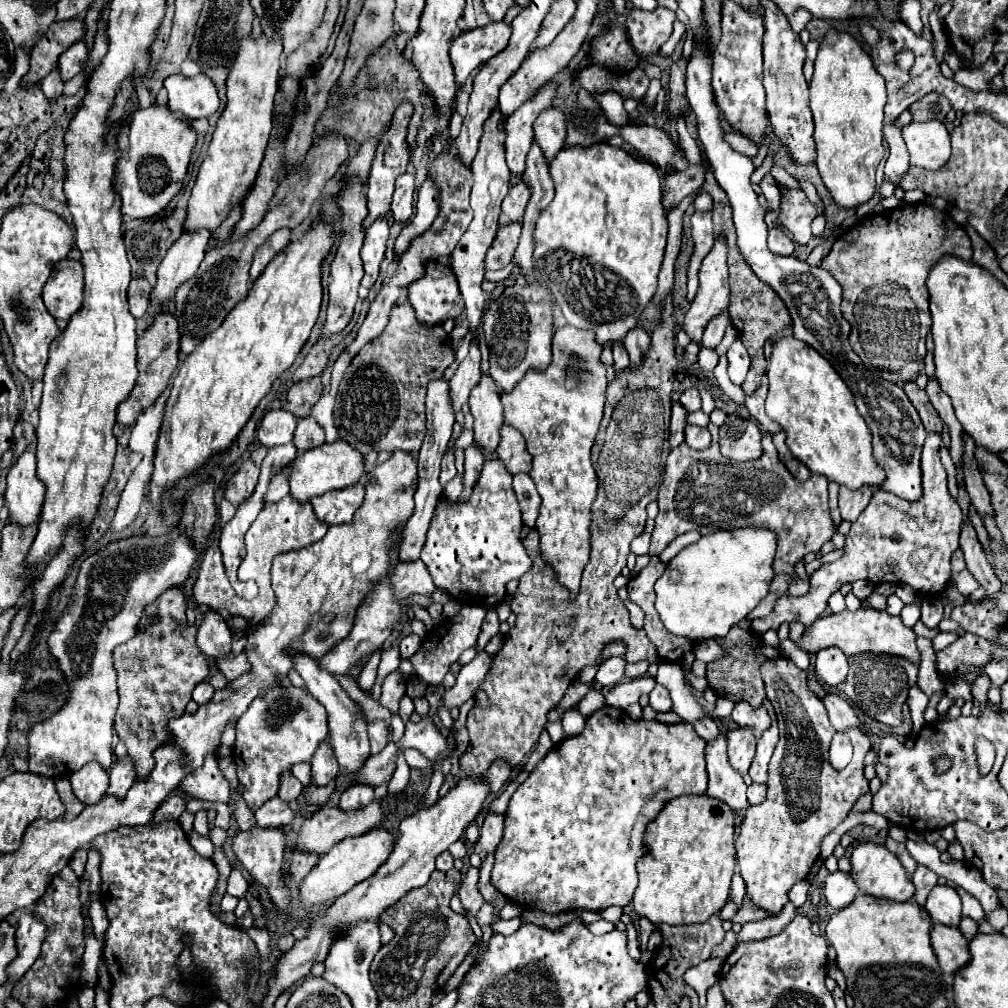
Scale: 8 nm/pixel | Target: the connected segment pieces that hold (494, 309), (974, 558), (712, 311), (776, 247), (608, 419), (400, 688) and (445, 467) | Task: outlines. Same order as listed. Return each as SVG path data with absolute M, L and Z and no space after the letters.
M512 285L502 289L498 297L490 301L490 305L484 311L484 343L490 351L490 375L496 381L496 385L502 391L512 391L514 385L522 379L522 375L528 369L546 369L552 355L550 355L550 345L554 337L554 317L552 317L552 303L540 293L538 285Z
M970 513L964 517L962 521L962 533L960 533L960 549L964 551L964 559L966 559L966 567L970 567L974 571L974 575L978 575L980 585L986 587L986 595L990 599L994 599L994 593L1000 591L1000 581L994 575L992 565L988 563L982 545L976 537L976 529L972 525Z
M724 233L716 237L716 243L712 251L706 255L702 267L700 267L700 285L696 299L692 301L692 307L688 309L684 317L684 331L692 337L692 341L700 341L702 331L706 323L716 317L720 311L728 307L728 249Z
M772 227L772 229L770 229L770 235L768 235L768 247L770 247L772 253L792 255L796 243L794 243L780 227Z
M670 291L670 293L666 295L666 299L662 301L662 317L660 317L658 327L656 327L654 333L652 333L652 343L650 343L648 353L644 355L644 359L640 361L640 365L636 365L636 367L628 365L628 369L618 371L618 373L614 375L614 379L610 381L608 389L606 389L604 419L602 419L598 437L596 437L594 447L592 447L592 465L594 465L594 471L596 471L596 475L598 475L598 495L596 495L596 501L592 503L592 521L590 521L592 551L590 551L590 561L588 561L588 565L586 565L586 569L584 569L584 575L582 575L580 591L578 591L578 595L576 595L574 599L570 599L566 591L564 591L564 593L558 591L556 573L554 573L554 571L544 563L544 559L542 559L542 551L540 551L540 535L538 535L534 529L530 529L528 535L524 537L524 547L526 547L530 559L534 561L534 567L532 567L532 571L528 571L528 573L520 579L518 591L516 591L516 595L514 595L514 599L512 599L512 603L510 603L512 613L516 613L516 627L512 627L512 629L506 633L504 645L502 645L502 649L500 649L500 651L496 653L496 657L494 657L494 667L490 669L490 673L486 675L486 681L484 681L484 683L480 685L480 689L476 691L476 705L474 705L474 707L470 709L470 713L468 713L466 729L468 729L468 735L470 735L472 751L468 751L466 755L462 755L462 759L460 759L460 765L462 765L462 769L464 769L466 775L478 777L480 773L484 773L484 771L490 767L490 763L492 763L494 759L506 759L506 761L512 763L512 767L518 767L518 765L526 759L526 755L532 751L532 747L536 745L536 741L538 741L538 737L540 737L540 731L542 731L544 725L546 725L546 713L548 713L550 709L554 709L554 707L560 703L560 699L562 699L564 693L566 693L566 687L574 681L574 677L576 677L586 665L598 665L598 663L600 663L600 651L602 651L602 647L604 647L606 643L610 643L610 641L614 641L614 639L624 641L626 647L628 647L628 653L626 653L624 659L626 659L628 663L638 663L638 661L648 661L650 665L652 665L652 663L660 663L660 661L658 661L658 655L656 655L656 647L648 641L646 633L644 633L642 629L636 631L636 629L630 625L628 609L624 607L622 599L618 597L618 589L614 587L614 579L616 579L616 577L620 575L620 571L626 567L626 557L628 557L628 553L630 553L630 543L632 543L632 539L638 537L638 535L644 531L644 523L646 523L646 505L648 505L650 501L656 499L656 491L658 491L658 485L660 485L660 475L664 475L666 455L662 455L662 451L664 451L664 443L666 443L666 439L668 439L668 427L670 427L670 403L672 403L670 397L672 397L674 375L676 375L676 369L678 369L678 363L680 363L680 361L678 361L678 355L676 355L676 331L678 331L678 329L680 329L680 323L678 323L678 317L674 315L674 303L672 303L672 291Z
M396 669L394 673L390 673L384 683L382 683L382 693L380 693L380 699L378 703L384 705L386 709L390 709L392 715L398 715L398 709L400 709L400 699L406 691L406 681L400 673L400 669Z
M448 449L446 455L444 455L444 459L442 459L442 471L440 471L440 483L442 483L442 487L446 487L446 483L448 483L450 479L454 479L454 475L456 475L454 455L452 455L452 451Z

